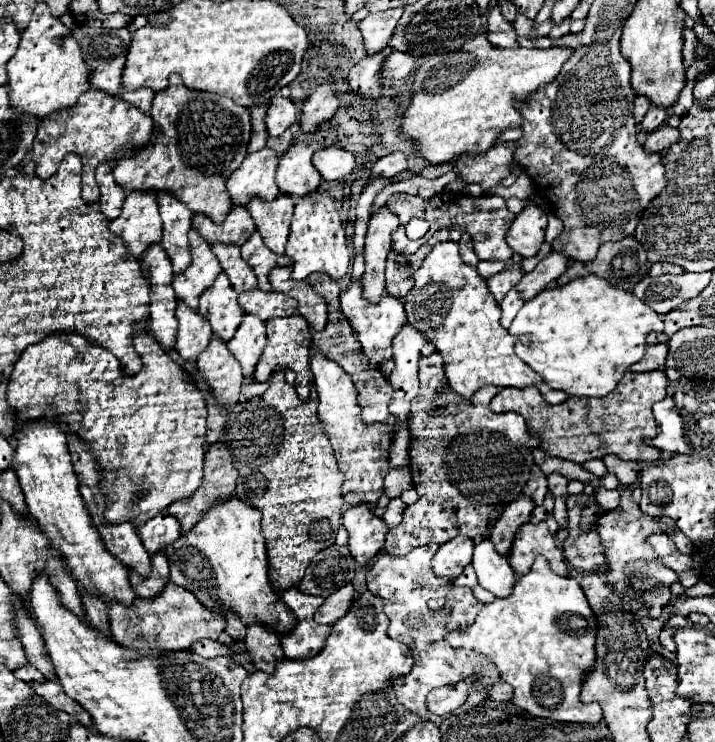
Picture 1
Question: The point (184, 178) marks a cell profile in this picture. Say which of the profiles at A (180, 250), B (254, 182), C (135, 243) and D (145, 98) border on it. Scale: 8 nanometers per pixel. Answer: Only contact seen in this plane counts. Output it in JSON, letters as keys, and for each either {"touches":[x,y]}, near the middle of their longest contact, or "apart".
{"A":{"touches":[177,199]},"B":{"touches":[229,176]},"C":{"touches":[142,192]},"D":{"touches":[151,103]}}

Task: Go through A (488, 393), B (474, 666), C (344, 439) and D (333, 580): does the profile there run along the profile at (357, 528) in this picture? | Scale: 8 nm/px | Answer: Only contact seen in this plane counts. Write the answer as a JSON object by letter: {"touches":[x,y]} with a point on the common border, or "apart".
{"A":{"touches":[384,538]},"B":{"touches":[374,558]},"C":{"touches":[363,504]},"D":{"touches":[352,556]}}

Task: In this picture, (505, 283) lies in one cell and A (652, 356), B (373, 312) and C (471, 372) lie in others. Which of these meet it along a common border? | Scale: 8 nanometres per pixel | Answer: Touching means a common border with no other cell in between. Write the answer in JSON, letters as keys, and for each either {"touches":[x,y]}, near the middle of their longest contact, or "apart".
{"A":"apart","B":"apart","C":{"touches":[492,293]}}

